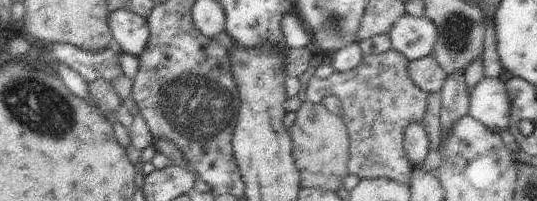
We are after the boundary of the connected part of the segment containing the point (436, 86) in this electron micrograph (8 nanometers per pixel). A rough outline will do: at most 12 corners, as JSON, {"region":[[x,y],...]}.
{"region":[[432,55],[410,61],[411,80],[439,92],[447,75]]}

